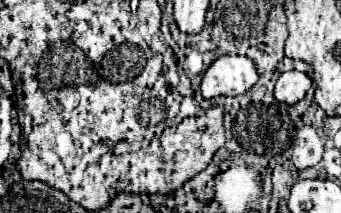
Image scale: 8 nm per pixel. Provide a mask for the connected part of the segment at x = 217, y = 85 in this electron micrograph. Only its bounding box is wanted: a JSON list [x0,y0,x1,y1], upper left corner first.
[202,54,258,98]

